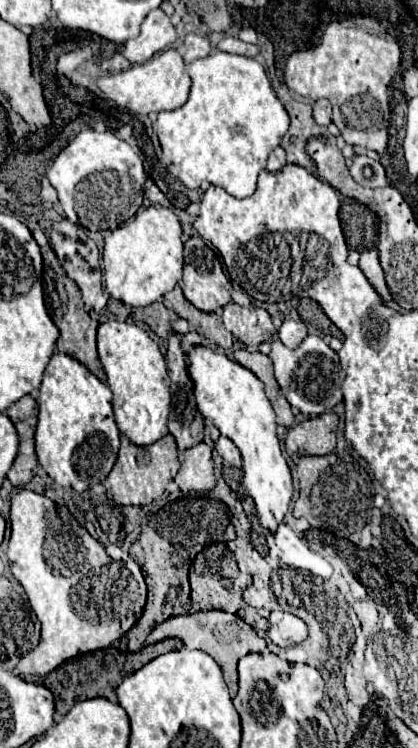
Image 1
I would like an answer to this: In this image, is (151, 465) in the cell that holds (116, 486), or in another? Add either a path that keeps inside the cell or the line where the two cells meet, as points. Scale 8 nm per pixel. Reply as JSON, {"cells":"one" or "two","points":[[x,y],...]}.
{"cells":"one","points":[[131,472]]}

